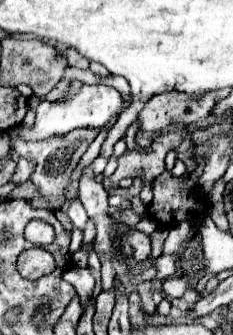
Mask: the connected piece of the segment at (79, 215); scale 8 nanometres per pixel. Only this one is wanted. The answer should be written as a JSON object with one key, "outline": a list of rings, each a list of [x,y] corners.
{"outline":[[[72,199],[70,209],[68,209],[68,217],[72,219],[72,225],[74,225],[76,229],[84,231],[86,223],[88,223],[88,215],[86,215],[86,211],[84,211],[84,207],[82,207],[82,203],[80,203],[78,199]]]}

